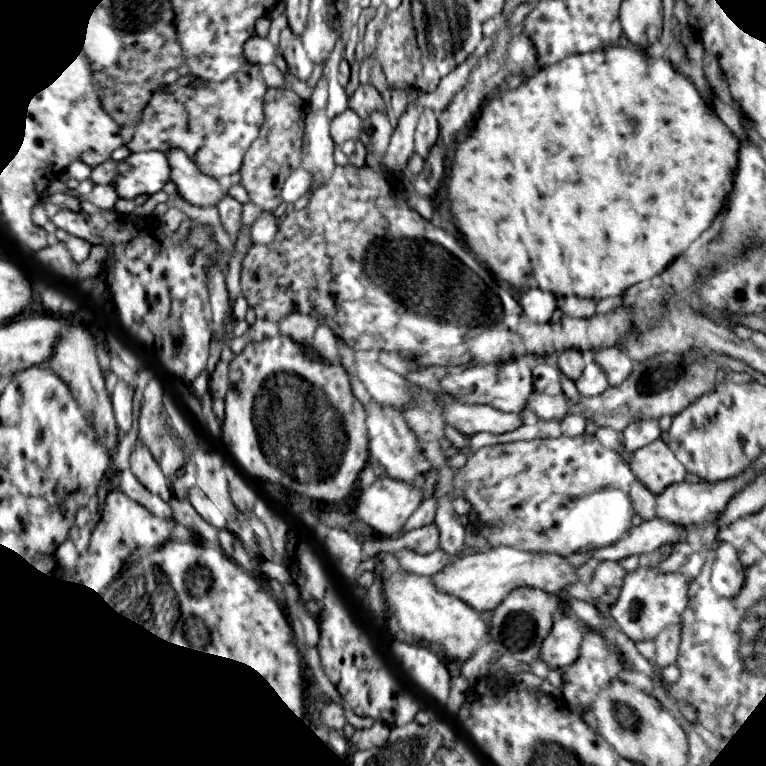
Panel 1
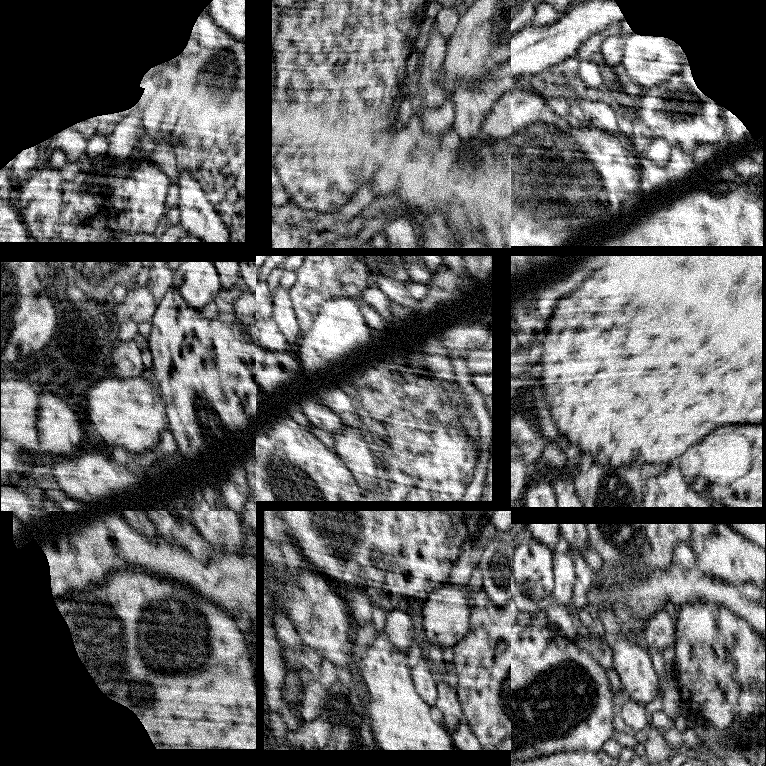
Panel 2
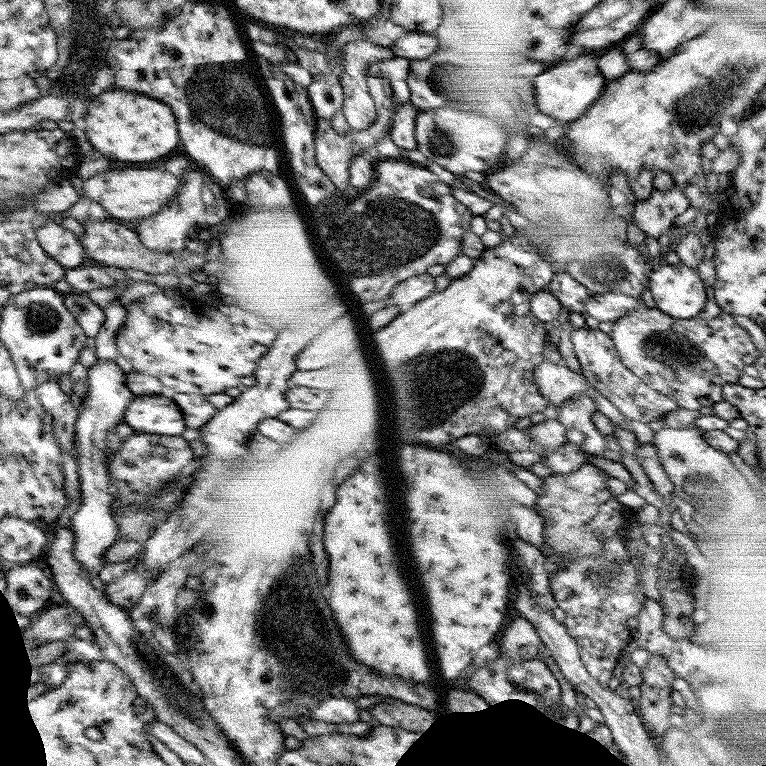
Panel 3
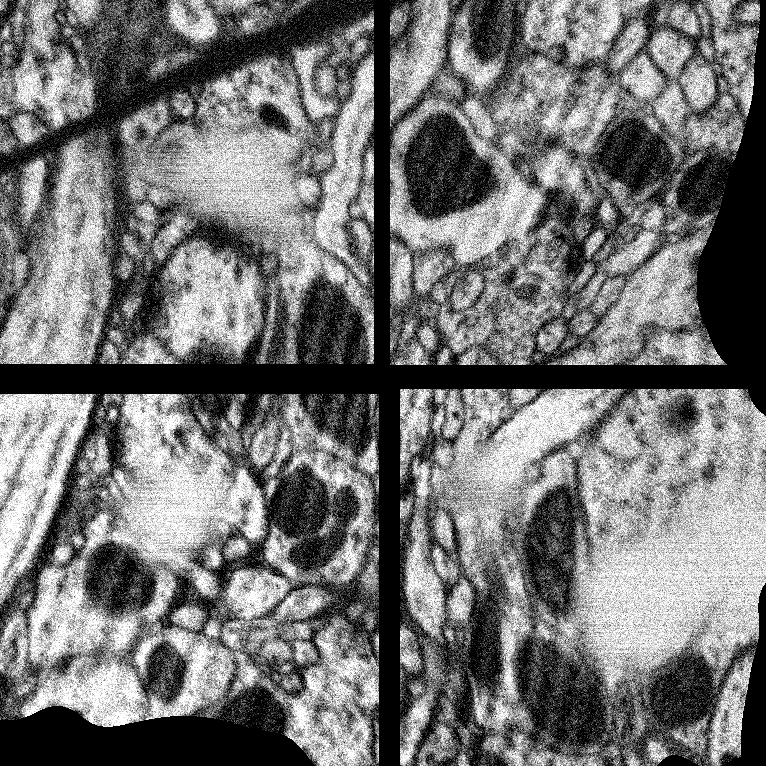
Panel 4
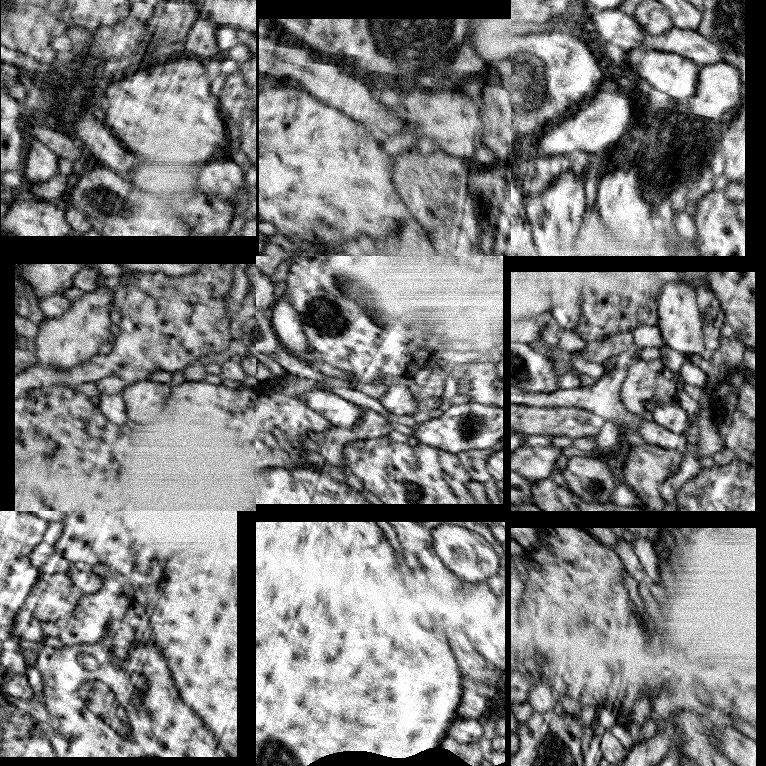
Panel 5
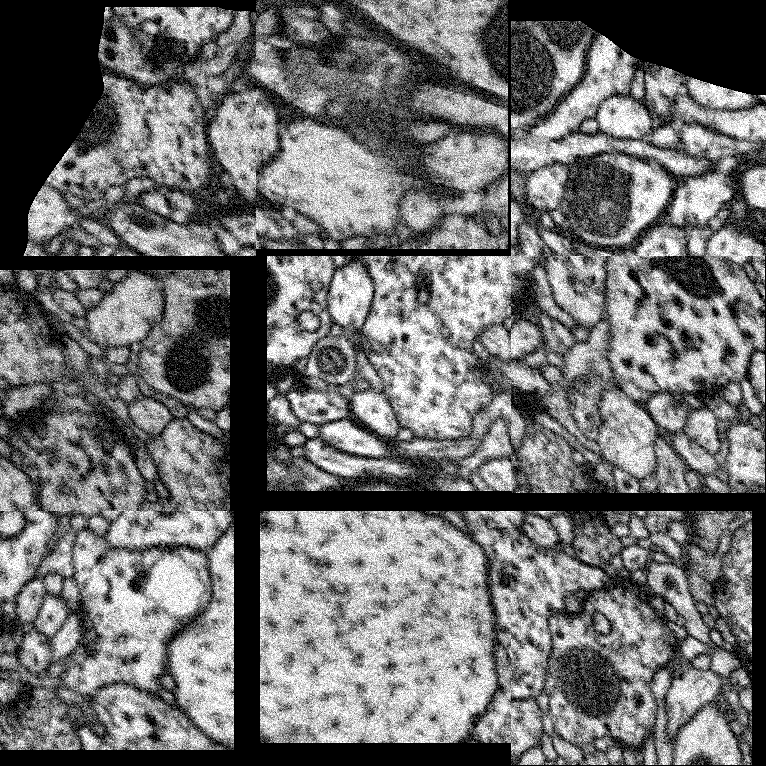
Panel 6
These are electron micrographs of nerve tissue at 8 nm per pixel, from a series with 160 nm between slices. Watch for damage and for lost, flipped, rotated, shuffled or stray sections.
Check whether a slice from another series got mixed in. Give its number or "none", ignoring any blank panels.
4

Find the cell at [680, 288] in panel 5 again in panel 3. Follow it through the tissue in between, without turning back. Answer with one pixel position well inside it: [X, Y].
[679, 294]

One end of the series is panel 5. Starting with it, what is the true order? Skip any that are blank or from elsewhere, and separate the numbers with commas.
5, 6, 2, 1, 3

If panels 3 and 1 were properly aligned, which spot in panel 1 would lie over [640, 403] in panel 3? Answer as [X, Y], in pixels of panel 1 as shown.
[288, 111]

